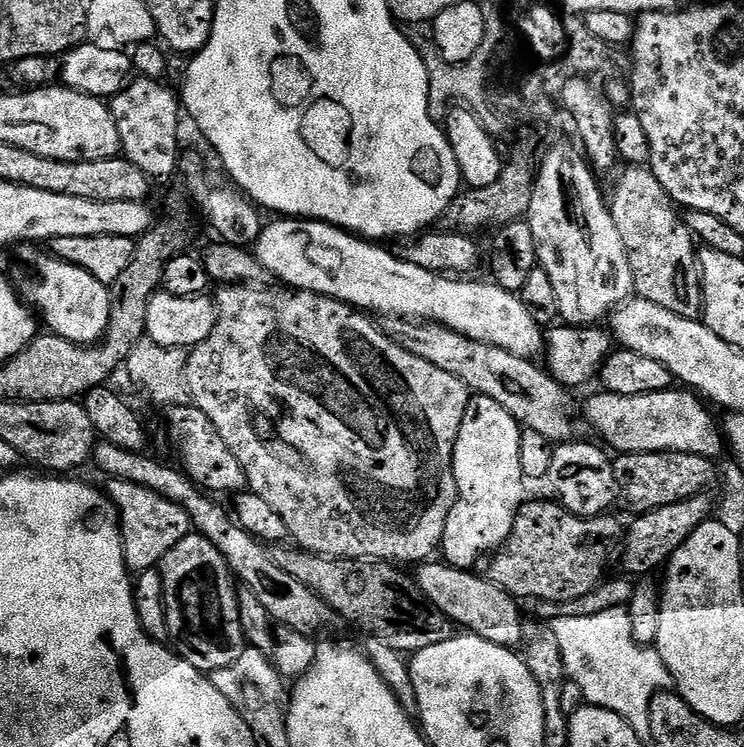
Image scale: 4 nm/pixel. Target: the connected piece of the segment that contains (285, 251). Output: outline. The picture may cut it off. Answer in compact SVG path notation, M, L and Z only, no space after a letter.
M276 218L273 224L265 223L260 230L260 237L256 239L254 245L254 255L256 261L264 267L265 273L269 277L277 276L281 285L287 286L292 290L299 290L301 292L313 292L319 296L328 296L332 300L340 300L344 304L350 304L357 310L363 310L365 313L373 314L372 312L380 312L381 317L385 316L402 316L405 320L418 320L421 322L431 322L434 324L441 324L450 330L454 330L458 334L462 334L471 340L477 340L483 344L490 346L498 346L502 350L506 350L515 356L522 356L525 358L536 358L541 355L544 348L545 333L542 331L541 325L537 324L536 319L533 318L528 307L520 300L519 295L514 292L507 292L502 290L494 282L487 282L488 284L471 284L471 279L468 278L449 278L447 275L431 272L422 266L414 266L414 262L406 262L399 255L394 256L387 252L387 247L381 246L376 242L369 242L351 232L345 232L342 228L336 228L333 224L323 224L320 220L301 220L299 218Z

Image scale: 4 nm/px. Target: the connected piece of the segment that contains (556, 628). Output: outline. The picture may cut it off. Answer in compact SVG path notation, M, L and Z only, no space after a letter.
M624 608L602 610L600 614L558 616L550 631L557 642L567 679L578 686L591 707L605 708L629 722L643 717L649 701L670 684L668 671L651 647L643 648L632 637L633 617Z

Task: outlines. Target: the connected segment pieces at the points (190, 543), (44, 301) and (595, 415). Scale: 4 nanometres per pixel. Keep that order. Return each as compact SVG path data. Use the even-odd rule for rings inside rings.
M189 534L165 554L158 571L164 587L164 613L172 651L205 674L230 666L246 641L238 622L239 597L234 590L231 568L221 552L205 536ZM220 614L228 620L224 632L220 629Z
M28 246L23 249L29 276L25 278L24 285L19 285L19 295L33 309L39 312L40 308L39 315L42 320L44 315L49 333L85 346L101 341L110 315L109 285L98 282L98 278L81 268L59 260L47 251L39 252L36 248L39 247Z
M603 390L597 391L597 396L592 396L584 404L584 416L588 419L588 424L605 440L603 443L609 449L613 448L613 453L627 454L630 452L677 452L678 454L694 454L695 456L707 456L709 458L716 457L715 455L722 450L722 436L718 431L718 426L712 422L712 416L703 408L705 405L691 391L680 390L684 392L676 392L677 390L669 390L666 392L647 392L646 394L614 394L613 392L605 392Z

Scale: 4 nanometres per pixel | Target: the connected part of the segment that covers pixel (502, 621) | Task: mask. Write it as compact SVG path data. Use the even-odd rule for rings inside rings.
M424 562L415 569L414 579L420 587L420 593L432 605L447 616L453 625L462 627L473 636L486 638L486 642L494 642L503 648L515 649L524 640L525 619L522 608L508 592L493 584L491 579L472 576L471 571L463 568L454 568L443 562ZM520 606L520 608L519 608ZM517 643L517 644L516 644Z

